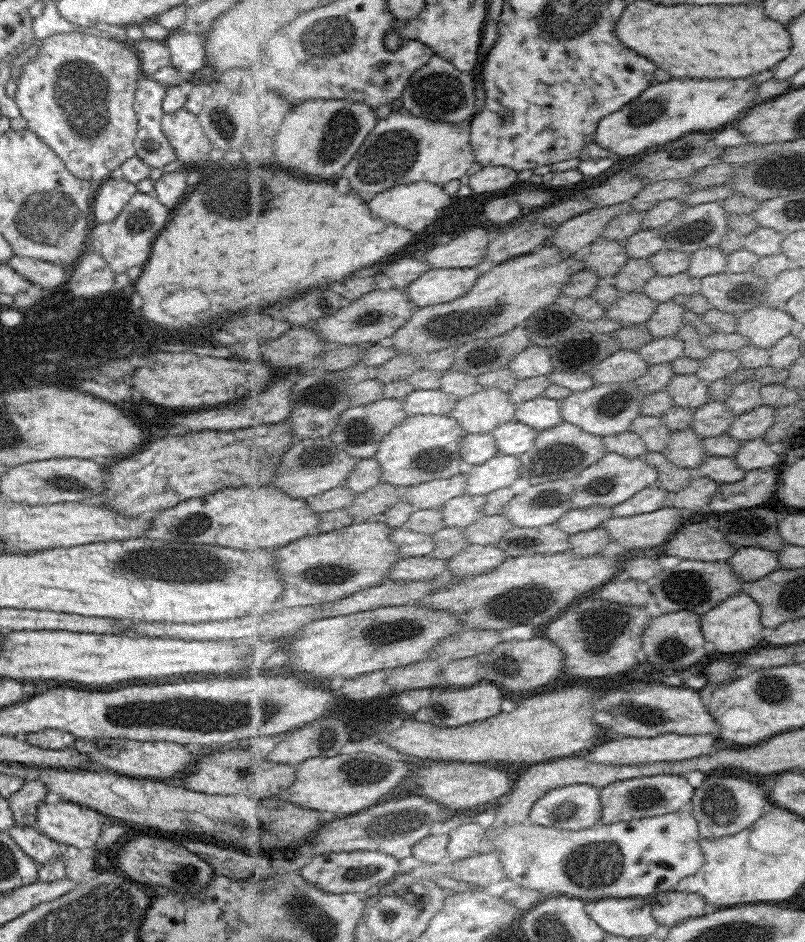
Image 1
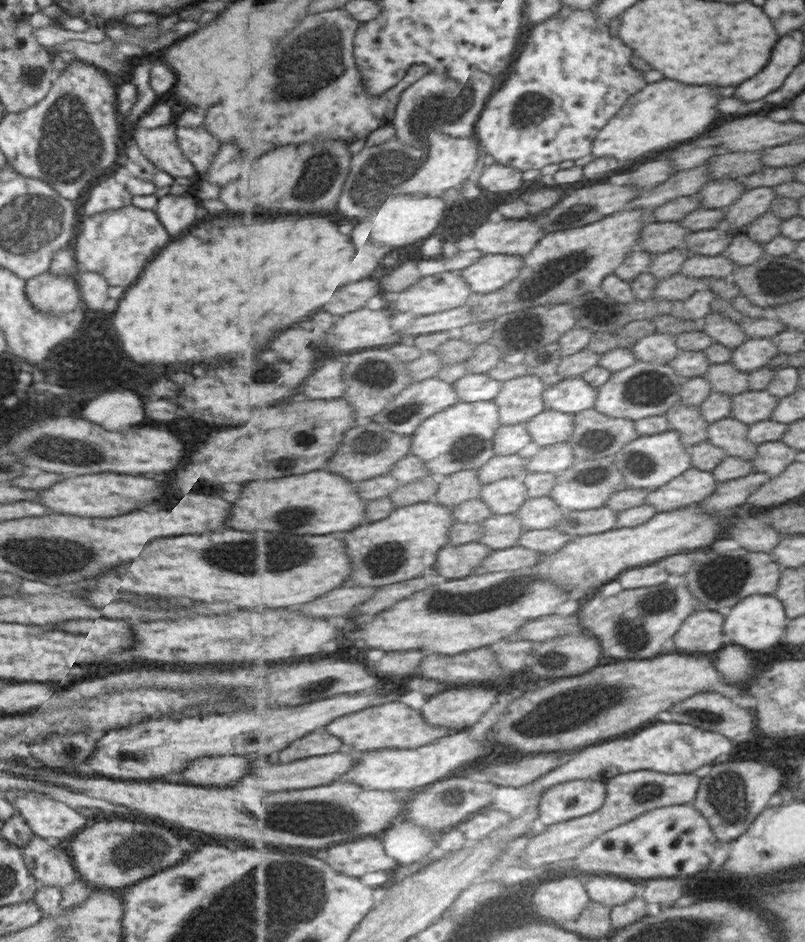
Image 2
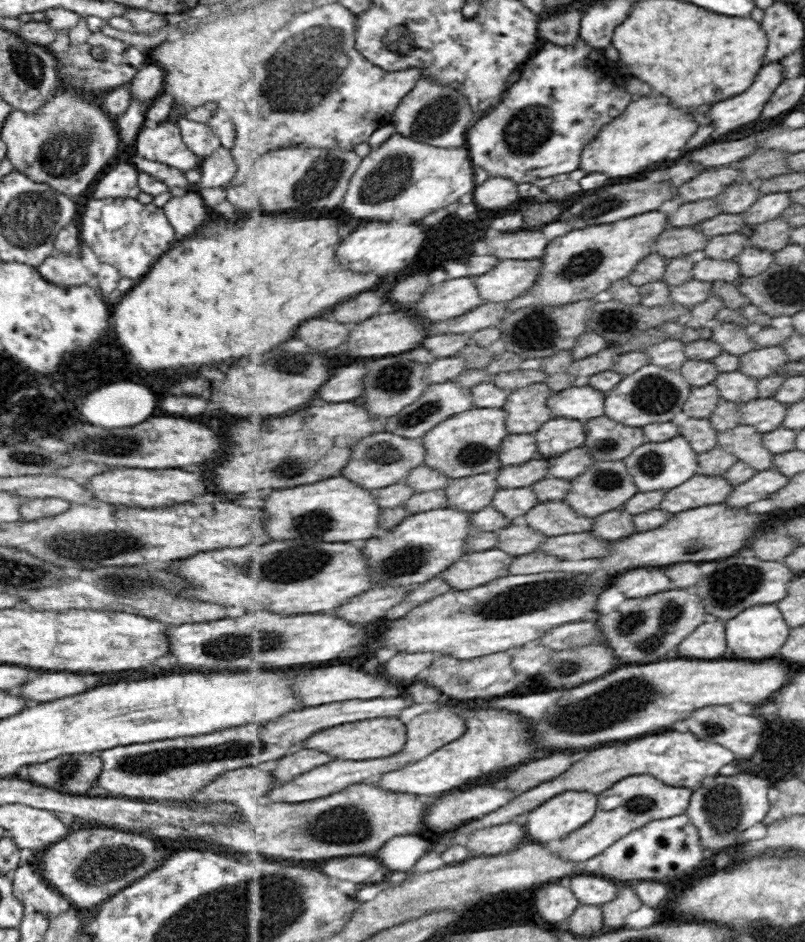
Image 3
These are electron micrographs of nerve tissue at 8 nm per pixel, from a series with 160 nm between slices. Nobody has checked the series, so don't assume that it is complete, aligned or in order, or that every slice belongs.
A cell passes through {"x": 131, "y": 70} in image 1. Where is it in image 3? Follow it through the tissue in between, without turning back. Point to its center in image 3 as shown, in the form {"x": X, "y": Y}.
{"x": 66, "y": 144}

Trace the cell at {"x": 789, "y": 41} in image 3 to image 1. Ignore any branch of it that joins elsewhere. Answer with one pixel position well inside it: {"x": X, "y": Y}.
{"x": 789, "y": 4}

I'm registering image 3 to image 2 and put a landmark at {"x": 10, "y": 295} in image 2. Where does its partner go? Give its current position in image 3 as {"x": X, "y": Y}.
{"x": 16, "y": 286}

